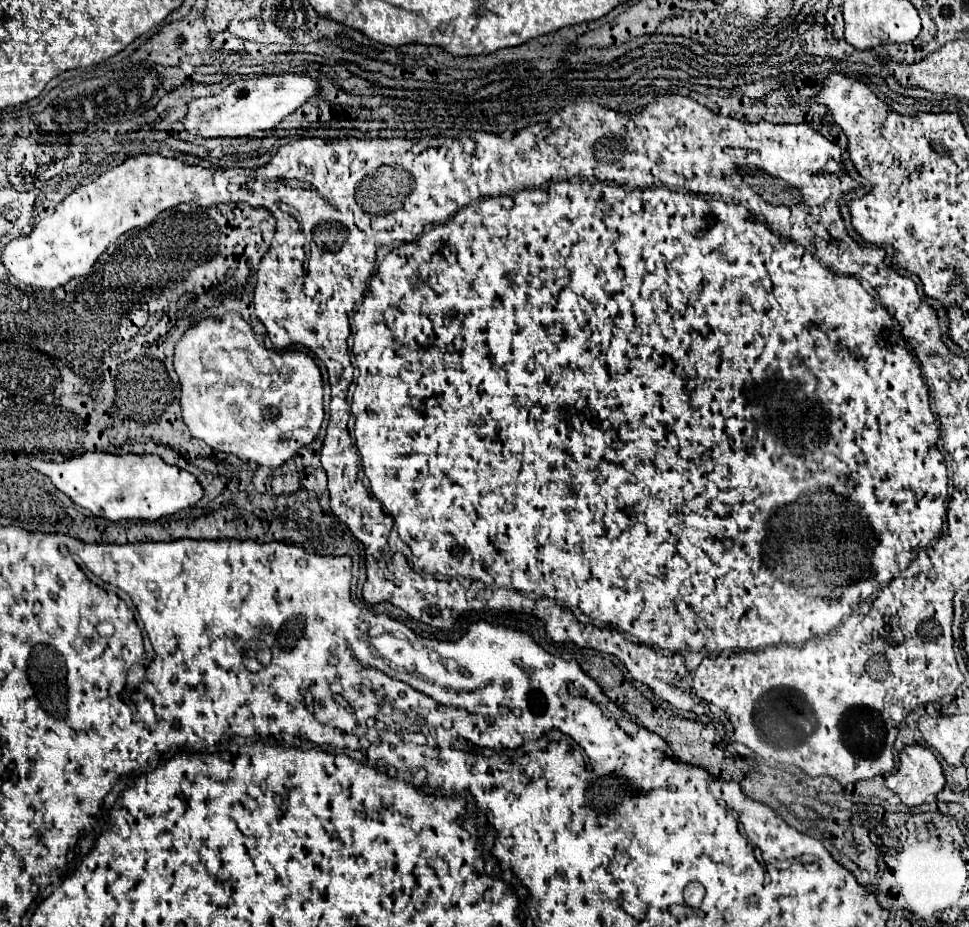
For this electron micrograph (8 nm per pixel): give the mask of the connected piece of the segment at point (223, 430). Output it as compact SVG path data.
M226 314L220 320L218 318L206 318L206 320L196 322L192 328L188 328L184 332L182 340L176 344L174 368L176 368L176 374L180 378L180 388L182 388L180 406L182 406L182 416L184 416L186 426L190 428L190 432L192 432L194 438L204 440L210 448L214 448L218 452L236 454L238 458L248 460L248 462L254 462L258 466L278 468L288 458L292 458L298 452L298 448L310 444L316 438L316 434L318 434L318 430L322 426L322 420L324 420L324 384L322 384L322 374L320 374L320 368L316 366L316 362L310 356L306 356L304 352L294 352L294 350L276 352L276 350L268 350L264 344L258 342L258 338L254 336L254 332L250 330L250 326L246 324L246 320L240 314Z

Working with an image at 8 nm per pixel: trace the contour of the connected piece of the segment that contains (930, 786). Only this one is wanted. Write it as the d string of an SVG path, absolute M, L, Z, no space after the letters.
M914 744L904 746L900 752L900 766L896 774L886 778L886 786L900 796L906 806L924 804L930 796L936 796L946 784L944 772L930 748Z

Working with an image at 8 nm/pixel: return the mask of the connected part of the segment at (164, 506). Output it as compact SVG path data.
M86 452L66 462L32 460L30 466L46 474L78 506L92 510L100 518L116 520L158 520L194 506L202 498L200 482L186 470L168 466L156 454L106 454Z

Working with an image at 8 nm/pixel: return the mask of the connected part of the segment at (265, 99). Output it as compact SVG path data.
M272 74L248 80L236 80L216 96L198 98L190 102L184 126L192 136L252 136L258 130L272 130L282 118L300 108L306 100L318 94L318 80L306 74Z

